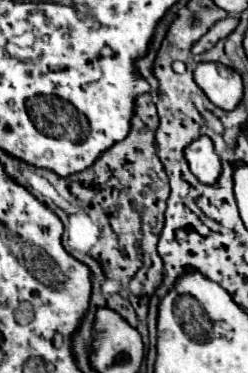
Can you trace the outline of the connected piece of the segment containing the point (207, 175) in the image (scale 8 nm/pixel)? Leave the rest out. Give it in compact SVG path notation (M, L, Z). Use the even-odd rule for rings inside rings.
M208 137L196 139L192 145L186 147L186 159L192 169L192 173L202 181L202 183L216 183L220 177L220 157L214 151L214 143Z

